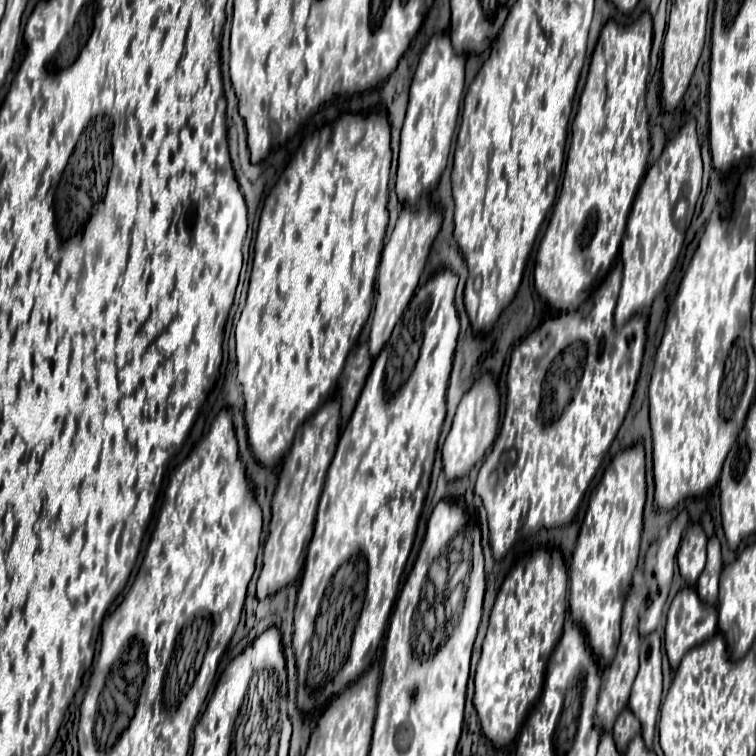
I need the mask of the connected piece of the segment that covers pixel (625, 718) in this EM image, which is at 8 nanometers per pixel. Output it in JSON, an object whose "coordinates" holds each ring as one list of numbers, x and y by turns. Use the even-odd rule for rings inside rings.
{"coordinates":[[626,708,626,710,616,718,614,728,612,728,612,734,614,734,614,740,616,740,616,746,618,746,620,754,626,752,628,742,630,742,632,736,638,734,638,732,640,732,640,722,638,722,636,714]]}

